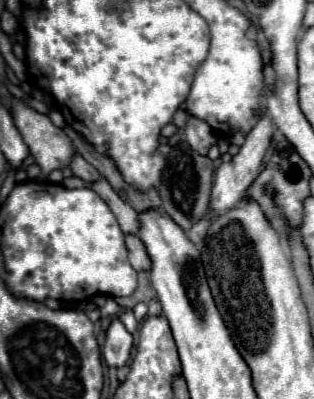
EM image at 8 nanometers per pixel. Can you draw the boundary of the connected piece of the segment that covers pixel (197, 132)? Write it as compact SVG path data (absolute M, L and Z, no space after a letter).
M190 115L186 125L186 141L196 153L208 155L208 149L216 143L216 135L212 133L210 125L206 125L206 121L198 121Z

